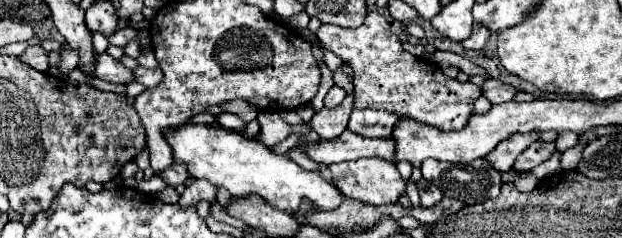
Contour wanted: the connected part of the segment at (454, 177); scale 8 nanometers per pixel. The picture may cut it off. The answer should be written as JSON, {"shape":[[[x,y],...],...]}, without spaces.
{"shape":[[[428,159],[420,169],[424,179],[434,183],[444,195],[456,197],[466,205],[494,199],[502,187],[502,171],[496,171],[486,159],[476,159],[470,165]]]}

